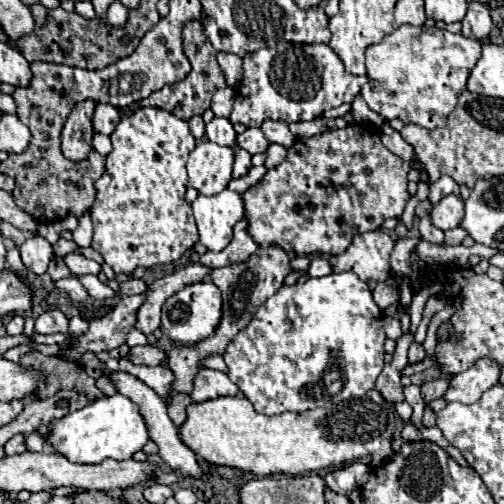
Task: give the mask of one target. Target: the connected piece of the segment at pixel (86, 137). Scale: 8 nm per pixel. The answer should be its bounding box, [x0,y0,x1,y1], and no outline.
[62,104,92,160]

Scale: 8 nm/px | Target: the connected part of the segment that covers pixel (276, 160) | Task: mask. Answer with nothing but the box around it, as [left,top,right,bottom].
[266,144,286,164]

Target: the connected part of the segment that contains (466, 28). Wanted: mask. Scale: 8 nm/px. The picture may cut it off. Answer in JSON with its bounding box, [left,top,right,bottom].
[462,2,492,38]

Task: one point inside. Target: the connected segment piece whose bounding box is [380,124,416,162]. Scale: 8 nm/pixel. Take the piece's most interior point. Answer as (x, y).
(393, 140)

